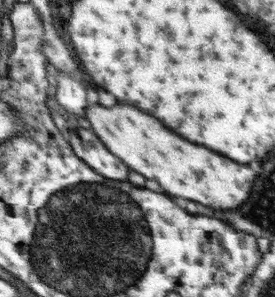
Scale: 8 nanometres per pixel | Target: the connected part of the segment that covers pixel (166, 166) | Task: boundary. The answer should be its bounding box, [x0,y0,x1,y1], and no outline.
[86,104,258,210]

